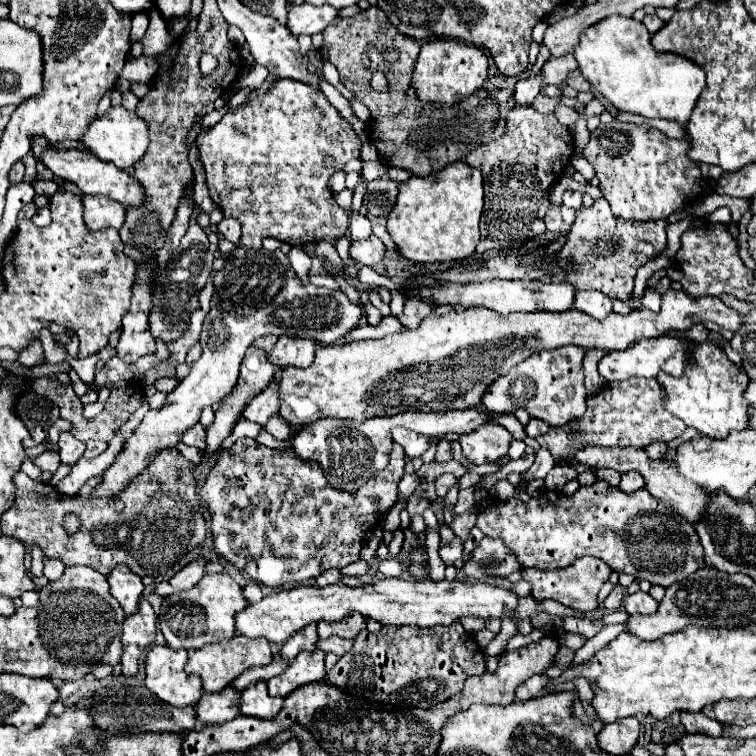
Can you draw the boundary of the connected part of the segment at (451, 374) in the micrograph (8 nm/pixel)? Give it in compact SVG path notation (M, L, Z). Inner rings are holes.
M668 289L664 295L662 295L662 309L660 313L652 313L650 309L636 309L632 311L630 315L618 315L618 313L612 313L608 315L606 319L598 321L594 317L588 317L586 313L580 313L576 309L572 311L564 311L564 313L510 313L510 315L500 315L496 311L490 311L486 307L468 307L468 309L462 309L462 311L434 311L432 315L428 315L416 329L410 329L410 331L402 331L402 333L394 333L392 337L384 337L384 339L378 339L378 341L354 341L354 343L344 343L344 345L326 345L326 347L320 347L316 349L316 359L310 367L286 367L282 369L280 373L280 415L292 423L292 425L298 425L298 427L306 427L318 419L324 419L324 417L340 417L340 419L354 419L354 421L366 421L370 417L384 417L384 415L398 415L402 411L420 411L424 405L430 405L434 411L452 411L452 409L470 409L470 407L476 407L476 405L482 405L480 397L484 395L484 389L488 389L488 385L492 385L492 381L496 381L496 377L502 377L504 373L508 373L508 369L516 367L518 363L522 363L524 359L528 359L532 353L540 351L540 349L556 349L556 347L564 347L564 345L578 345L582 349L602 349L602 351L622 351L626 349L628 345L632 345L634 341L638 341L640 337L662 337L666 335L666 331L670 329L690 329L690 325L696 325L696 323L706 323L706 321L714 321L718 323L720 327L724 329L730 329L730 331L736 331L742 323L742 315L736 313L734 309L726 307L718 297L702 297L702 299L690 299L686 293L682 291L672 291Z

